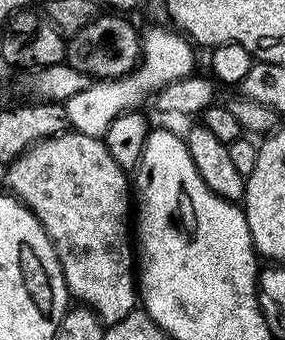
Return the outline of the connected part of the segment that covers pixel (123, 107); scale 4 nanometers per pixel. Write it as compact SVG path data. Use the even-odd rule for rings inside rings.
M150 30L147 34L145 31L141 35L142 52L133 74L126 74L122 78L91 81L87 90L68 99L64 105L66 121L71 131L84 136L105 139L108 124L112 124L116 116L126 114L129 110L139 109L143 105L141 102L149 103L154 95L168 84L181 78L189 78L195 73L195 47L190 39L181 33L167 30Z

